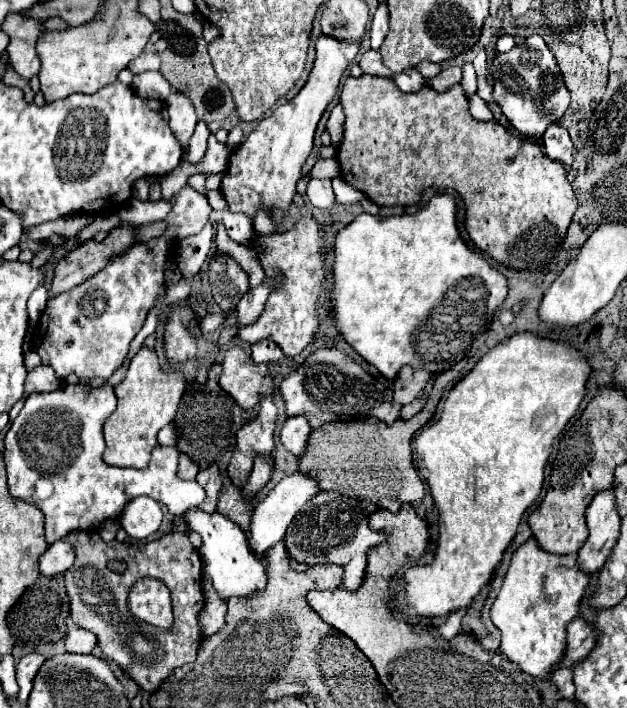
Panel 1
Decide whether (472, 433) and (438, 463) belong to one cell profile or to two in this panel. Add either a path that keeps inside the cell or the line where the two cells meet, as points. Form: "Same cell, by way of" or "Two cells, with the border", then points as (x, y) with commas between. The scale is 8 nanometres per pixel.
Same cell, by way of (437, 445)

